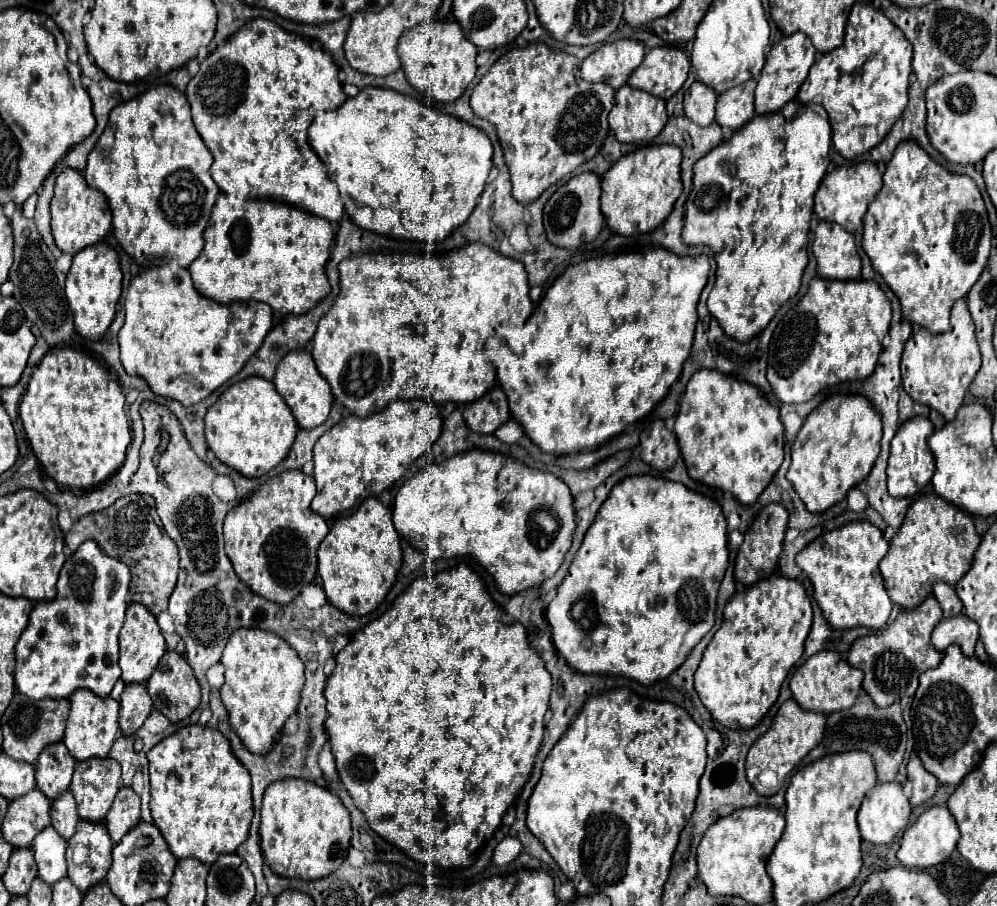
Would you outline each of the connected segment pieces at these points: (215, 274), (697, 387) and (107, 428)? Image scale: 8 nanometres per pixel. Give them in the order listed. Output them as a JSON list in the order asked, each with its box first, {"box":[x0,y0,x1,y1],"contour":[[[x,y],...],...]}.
[{"box":[188,193,334,313],"contour":[[[220,193],[204,231],[204,249],[188,269],[196,289],[216,303],[230,303],[234,299],[258,301],[268,303],[272,311],[306,313],[314,303],[318,303],[318,299],[330,293],[324,265],[330,257],[332,241],[334,225],[328,219],[318,219],[318,215],[274,199],[244,199],[240,201],[240,207],[234,207],[228,195]]]},{"box":[674,369,784,505],"contour":[[[700,369],[690,377],[680,399],[674,433],[680,441],[688,475],[704,485],[730,491],[742,505],[750,505],[754,499],[758,499],[784,461],[784,425],[778,419],[778,407],[772,407],[756,385],[722,375],[714,369]]]},{"box":[18,347,130,489],"contour":[[[54,347],[48,351],[40,365],[34,369],[18,411],[36,459],[56,483],[76,489],[94,487],[110,479],[110,475],[118,471],[126,457],[126,449],[130,445],[130,421],[126,415],[124,391],[120,383],[110,377],[108,367],[104,367],[102,361],[88,357],[86,353],[68,347]]]}]

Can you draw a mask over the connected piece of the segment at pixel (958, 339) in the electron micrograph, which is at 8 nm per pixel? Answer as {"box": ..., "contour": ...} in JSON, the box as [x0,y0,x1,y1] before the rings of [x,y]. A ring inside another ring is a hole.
{"box":[900,299,980,421],"contour":[[[958,299],[954,303],[950,311],[948,331],[940,335],[932,335],[924,327],[912,331],[912,337],[904,345],[900,369],[902,385],[916,403],[936,409],[946,421],[952,421],[956,417],[958,407],[964,403],[968,387],[980,369],[980,351],[966,299]]]}

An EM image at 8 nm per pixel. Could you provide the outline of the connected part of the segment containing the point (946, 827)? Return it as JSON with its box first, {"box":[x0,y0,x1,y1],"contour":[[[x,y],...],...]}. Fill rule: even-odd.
{"box":[898,805,960,869],"contour":[[[936,805],[936,807],[930,807],[928,811],[924,811],[916,819],[916,823],[910,829],[906,829],[906,833],[902,835],[900,849],[898,849],[898,859],[908,869],[928,869],[928,867],[942,863],[944,859],[948,859],[950,853],[956,849],[958,839],[960,839],[960,831],[956,827],[954,815],[948,811],[948,807]]]}

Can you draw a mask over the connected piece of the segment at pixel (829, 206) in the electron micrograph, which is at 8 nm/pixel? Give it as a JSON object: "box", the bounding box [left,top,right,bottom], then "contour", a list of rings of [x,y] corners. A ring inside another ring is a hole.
{"box":[814,161,882,233],"contour":[[[860,161],[850,167],[836,167],[822,179],[814,195],[814,213],[824,221],[838,223],[848,233],[854,233],[862,225],[862,217],[868,211],[868,203],[874,199],[880,187],[882,187],[882,175],[872,161]]]}

